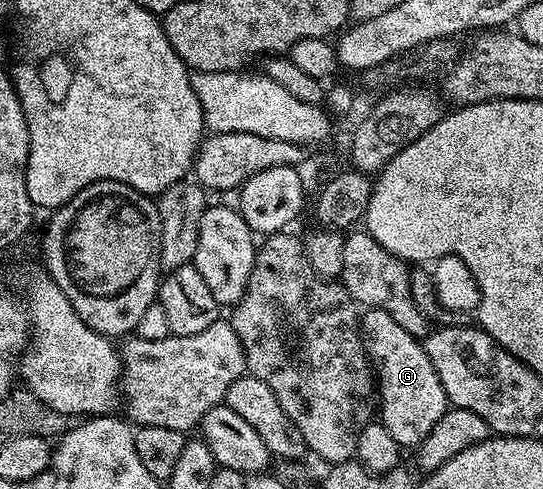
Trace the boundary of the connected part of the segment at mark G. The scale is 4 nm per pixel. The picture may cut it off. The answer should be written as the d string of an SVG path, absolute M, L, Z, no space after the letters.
M364 308L360 317L360 336L364 339L364 350L368 359L374 365L375 375L378 377L378 420L390 430L394 442L398 442L401 449L415 449L434 430L434 422L442 418L442 414L450 407L446 394L442 390L442 382L438 382L438 374L426 354L423 343L417 337L406 334L384 308Z

